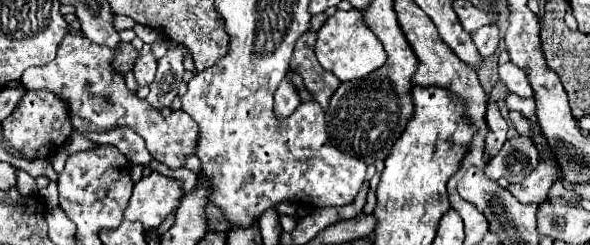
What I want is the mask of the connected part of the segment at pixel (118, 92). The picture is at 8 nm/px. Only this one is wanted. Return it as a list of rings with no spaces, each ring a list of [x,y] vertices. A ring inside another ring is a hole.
[[[68,33],[60,47],[56,59],[40,69],[26,69],[22,75],[22,85],[28,91],[48,89],[58,95],[68,105],[68,117],[76,131],[110,131],[114,127],[132,127],[144,141],[152,159],[178,169],[184,165],[186,157],[196,151],[198,143],[198,125],[192,117],[182,111],[172,111],[168,117],[162,117],[146,99],[138,99],[134,91],[128,91],[124,77],[112,67],[114,51],[88,41],[82,35]]]

